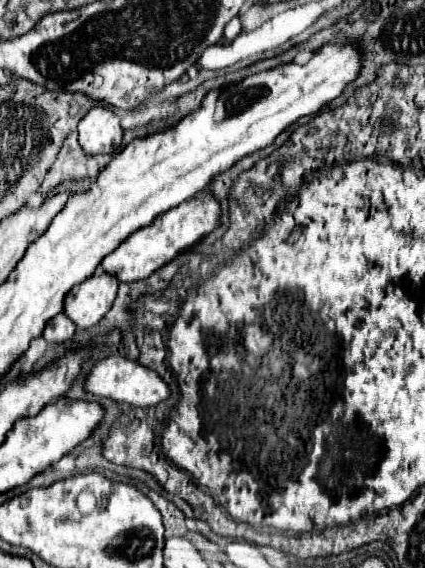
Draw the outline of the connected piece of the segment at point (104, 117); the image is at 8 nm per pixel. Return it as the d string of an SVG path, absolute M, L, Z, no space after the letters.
M97 105L79 121L79 143L89 155L115 153L121 147L121 139L119 117L109 107Z

